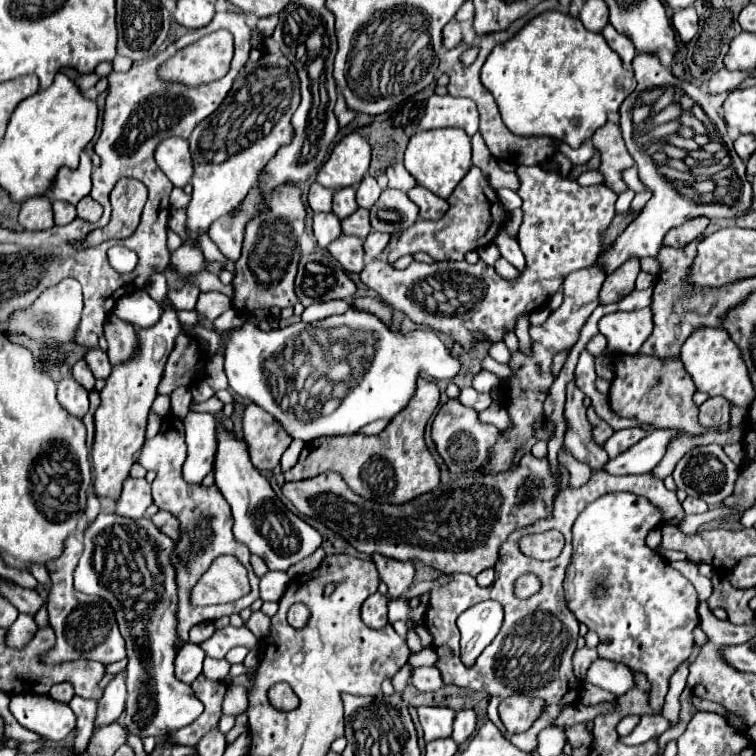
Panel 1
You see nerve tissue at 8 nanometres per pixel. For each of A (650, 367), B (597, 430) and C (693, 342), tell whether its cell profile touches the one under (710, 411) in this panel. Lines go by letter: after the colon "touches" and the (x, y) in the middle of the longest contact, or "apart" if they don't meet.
A: touches (698, 421)
B: apart
C: touches (721, 397)

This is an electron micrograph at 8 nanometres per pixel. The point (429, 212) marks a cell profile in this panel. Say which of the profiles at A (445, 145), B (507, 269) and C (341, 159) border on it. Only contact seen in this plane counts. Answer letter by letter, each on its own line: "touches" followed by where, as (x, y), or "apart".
A: touches (432, 191)
B: apart
C: apart

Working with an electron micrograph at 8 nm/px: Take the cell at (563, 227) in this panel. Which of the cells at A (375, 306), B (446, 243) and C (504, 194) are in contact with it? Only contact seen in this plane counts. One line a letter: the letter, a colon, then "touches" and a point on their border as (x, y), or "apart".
A: touches (384, 302)
B: touches (449, 261)
C: touches (520, 198)

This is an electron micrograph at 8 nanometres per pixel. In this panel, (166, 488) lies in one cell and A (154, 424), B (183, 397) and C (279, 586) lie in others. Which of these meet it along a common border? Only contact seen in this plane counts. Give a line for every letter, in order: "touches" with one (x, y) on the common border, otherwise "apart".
A: touches (158, 431)
B: touches (177, 416)
C: touches (259, 588)

